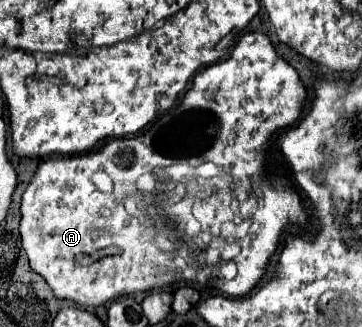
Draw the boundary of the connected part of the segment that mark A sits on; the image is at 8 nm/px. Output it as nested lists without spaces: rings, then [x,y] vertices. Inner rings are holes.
[[[246,33],[246,35],[244,35],[238,43],[236,43],[236,47],[234,47],[232,55],[230,55],[226,61],[214,63],[214,65],[206,67],[204,71],[200,71],[200,73],[194,77],[192,89],[184,95],[182,103],[178,103],[176,107],[172,107],[170,111],[166,111],[164,115],[160,115],[160,117],[158,117],[158,119],[156,119],[156,121],[148,127],[148,131],[146,131],[146,133],[140,133],[140,135],[134,135],[134,137],[110,139],[110,141],[106,141],[106,143],[102,145],[102,149],[98,149],[98,151],[90,151],[90,153],[86,153],[86,155],[72,155],[72,157],[54,157],[54,159],[44,161],[44,163],[38,167],[38,171],[36,171],[34,179],[30,181],[30,185],[26,187],[26,191],[24,191],[24,195],[22,195],[22,205],[20,205],[20,211],[22,211],[22,221],[20,221],[20,237],[22,237],[22,247],[24,247],[24,251],[26,251],[28,259],[30,259],[30,267],[46,279],[46,283],[52,287],[52,291],[54,291],[58,297],[62,297],[62,299],[72,299],[72,301],[76,301],[76,303],[80,303],[80,305],[86,305],[86,307],[96,307],[96,305],[102,305],[102,303],[106,303],[106,301],[110,301],[110,299],[116,299],[118,295],[130,295],[130,293],[138,293],[138,291],[152,291],[152,289],[156,289],[156,287],[166,287],[166,285],[178,283],[178,281],[180,281],[180,277],[182,277],[182,265],[184,265],[188,271],[192,269],[192,275],[198,275],[199,255],[193,253],[194,255],[192,257],[192,255],[190,255],[190,251],[182,251],[182,253],[180,253],[180,249],[176,249],[176,247],[174,247],[174,243],[168,243],[168,239],[154,239],[154,235],[156,235],[156,228],[153,225],[149,225],[147,228],[146,225],[142,223],[141,226],[138,226],[138,223],[130,223],[132,221],[132,217],[124,211],[122,201],[124,201],[128,195],[132,195],[132,193],[134,193],[138,177],[144,175],[145,173],[152,172],[152,170],[156,167],[174,165],[174,163],[178,163],[178,161],[186,161],[186,163],[190,163],[190,165],[200,165],[200,163],[204,163],[204,161],[210,161],[224,167],[224,169],[232,175],[232,179],[234,179],[234,186],[232,182],[229,180],[227,181],[222,177],[216,176],[212,178],[201,178],[199,176],[194,176],[190,177],[190,179],[194,178],[196,180],[190,180],[187,184],[188,186],[174,185],[174,188],[173,184],[170,184],[170,193],[172,191],[172,193],[174,192],[177,194],[177,190],[180,190],[178,187],[182,187],[182,193],[179,194],[179,197],[178,195],[176,197],[171,197],[170,203],[172,204],[167,203],[166,196],[164,198],[162,197],[161,200],[158,199],[156,204],[162,209],[163,203],[165,203],[165,205],[173,205],[184,200],[186,200],[186,204],[189,203],[189,205],[193,205],[191,237],[195,238],[198,236],[197,225],[199,225],[199,222],[202,224],[203,229],[209,229],[213,235],[213,240],[207,244],[207,247],[205,246],[204,251],[206,253],[206,257],[200,270],[205,277],[208,277],[208,283],[210,283],[212,287],[220,289],[222,293],[226,293],[226,295],[230,295],[230,297],[242,297],[242,295],[246,295],[248,291],[252,291],[252,287],[254,287],[254,285],[260,281],[260,277],[264,275],[266,263],[268,263],[270,255],[274,253],[274,249],[276,249],[276,245],[278,245],[280,235],[284,233],[284,229],[286,229],[290,223],[296,223],[296,225],[300,225],[300,227],[304,227],[304,225],[306,225],[306,211],[304,211],[304,207],[302,207],[302,201],[300,201],[298,193],[290,187],[290,181],[288,181],[288,179],[284,179],[282,175],[276,175],[276,179],[268,179],[268,177],[264,177],[264,155],[266,155],[266,147],[268,147],[268,143],[270,143],[270,137],[272,137],[276,131],[283,130],[283,128],[288,127],[288,125],[292,125],[292,123],[300,117],[300,113],[302,113],[302,105],[304,105],[304,99],[306,99],[306,87],[302,85],[302,81],[300,81],[300,77],[298,77],[296,69],[294,69],[294,67],[290,67],[290,65],[288,65],[282,57],[278,57],[278,55],[276,55],[276,51],[274,51],[274,47],[272,47],[270,39],[268,39],[264,33]],[[212,115],[216,115],[216,143],[212,143]],[[220,185],[221,190],[218,192],[213,191],[213,188],[218,188]],[[234,191],[236,191],[238,200],[240,201],[240,216],[236,216],[231,209],[232,199],[234,199]],[[242,216],[243,218],[250,218],[252,220],[250,231],[248,231],[249,226],[241,226],[245,225],[240,224],[242,222]],[[227,221],[232,221],[236,224],[225,223]],[[231,227],[243,227],[243,238],[242,232],[240,232],[240,236],[232,238],[229,230]],[[222,239],[234,239],[234,241],[238,241],[240,245],[244,241],[244,245],[240,248],[240,255],[236,255],[234,259],[223,259],[226,261],[232,260],[236,263],[236,265],[238,265],[238,275],[236,275],[232,281],[226,281],[226,279],[218,277],[218,269],[216,267],[218,263],[208,263],[208,259],[210,259],[210,255],[212,255],[212,249],[216,249],[216,247],[222,243]]]

